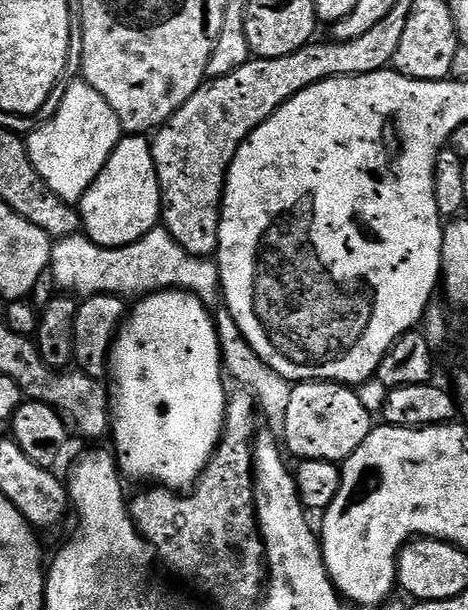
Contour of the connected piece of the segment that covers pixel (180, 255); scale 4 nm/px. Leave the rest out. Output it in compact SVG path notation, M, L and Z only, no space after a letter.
M163 225L146 233L146 237L121 247L103 247L83 233L66 235L53 242L48 270L52 272L57 288L73 297L143 297L153 295L155 291L179 289L197 295L203 303L212 305L221 294L219 266L211 258L186 253L186 249L174 241Z

